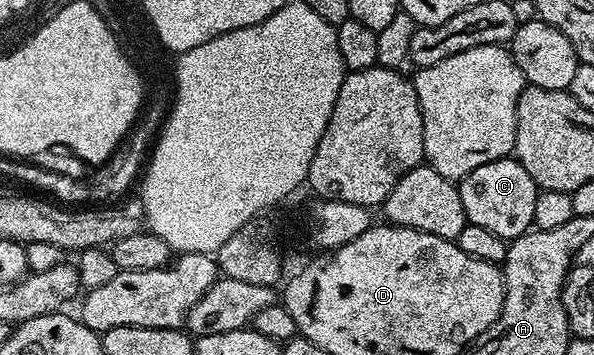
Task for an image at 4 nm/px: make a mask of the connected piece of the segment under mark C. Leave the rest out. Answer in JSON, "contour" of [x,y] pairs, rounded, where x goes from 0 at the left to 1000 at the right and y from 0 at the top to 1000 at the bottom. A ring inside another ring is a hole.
{"contour":[[[867,445],[813,456],[813,468],[800,468],[793,490],[774,507],[769,532],[788,628],[813,637],[813,648],[840,659],[840,670],[852,682],[897,642],[901,558],[907,532],[894,490],[887,490],[887,479],[880,479],[880,468]]]}

